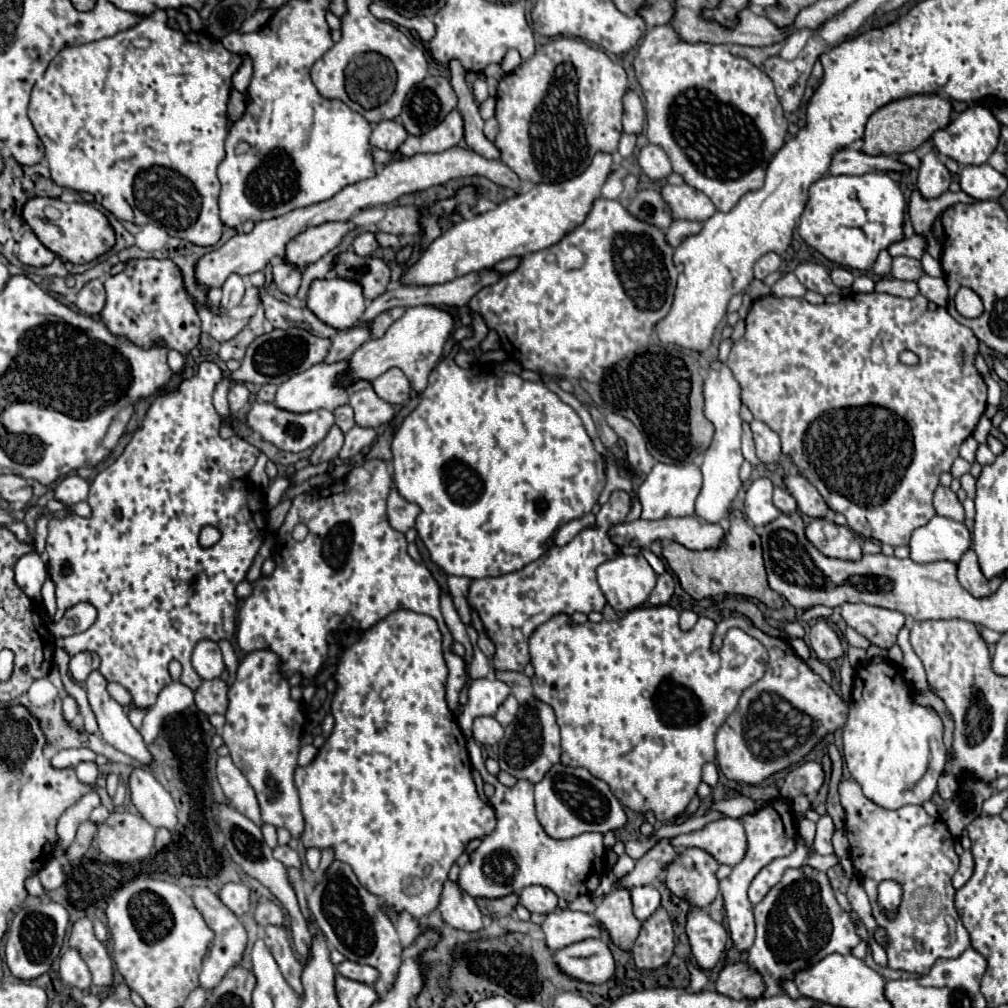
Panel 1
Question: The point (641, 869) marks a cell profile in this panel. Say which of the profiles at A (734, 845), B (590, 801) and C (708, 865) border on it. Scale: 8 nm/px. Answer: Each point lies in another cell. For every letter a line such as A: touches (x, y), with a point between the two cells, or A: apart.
A: touches (673, 845)
B: apart
C: touches (669, 864)

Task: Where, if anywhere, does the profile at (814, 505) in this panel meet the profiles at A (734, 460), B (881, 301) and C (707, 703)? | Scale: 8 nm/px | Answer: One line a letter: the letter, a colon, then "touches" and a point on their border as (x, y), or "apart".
A: apart
B: touches (815, 488)
C: apart

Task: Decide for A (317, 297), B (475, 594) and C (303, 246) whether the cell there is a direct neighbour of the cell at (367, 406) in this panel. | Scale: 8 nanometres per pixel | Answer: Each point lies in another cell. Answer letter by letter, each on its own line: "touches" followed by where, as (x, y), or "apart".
A: apart
B: apart
C: apart

